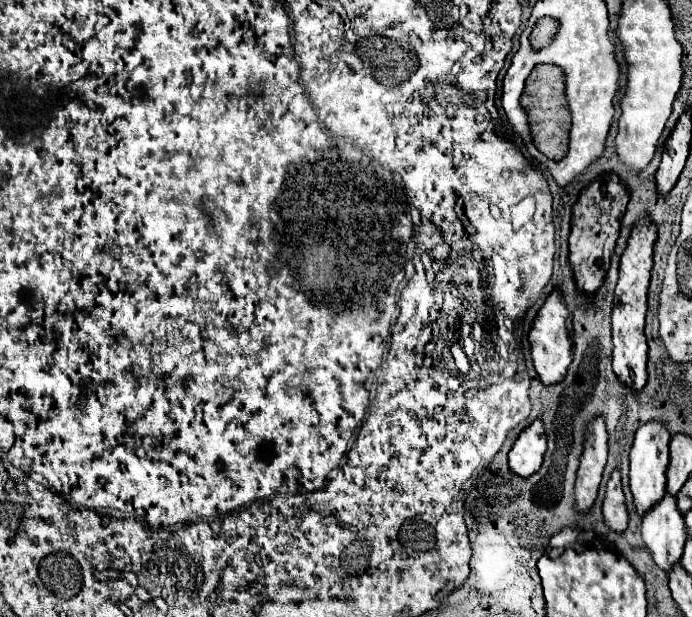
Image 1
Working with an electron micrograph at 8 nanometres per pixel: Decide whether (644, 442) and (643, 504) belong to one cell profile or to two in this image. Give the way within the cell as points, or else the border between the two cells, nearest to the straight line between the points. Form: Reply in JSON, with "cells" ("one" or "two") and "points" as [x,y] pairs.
{"cells":"one","points":[[645,473]]}

